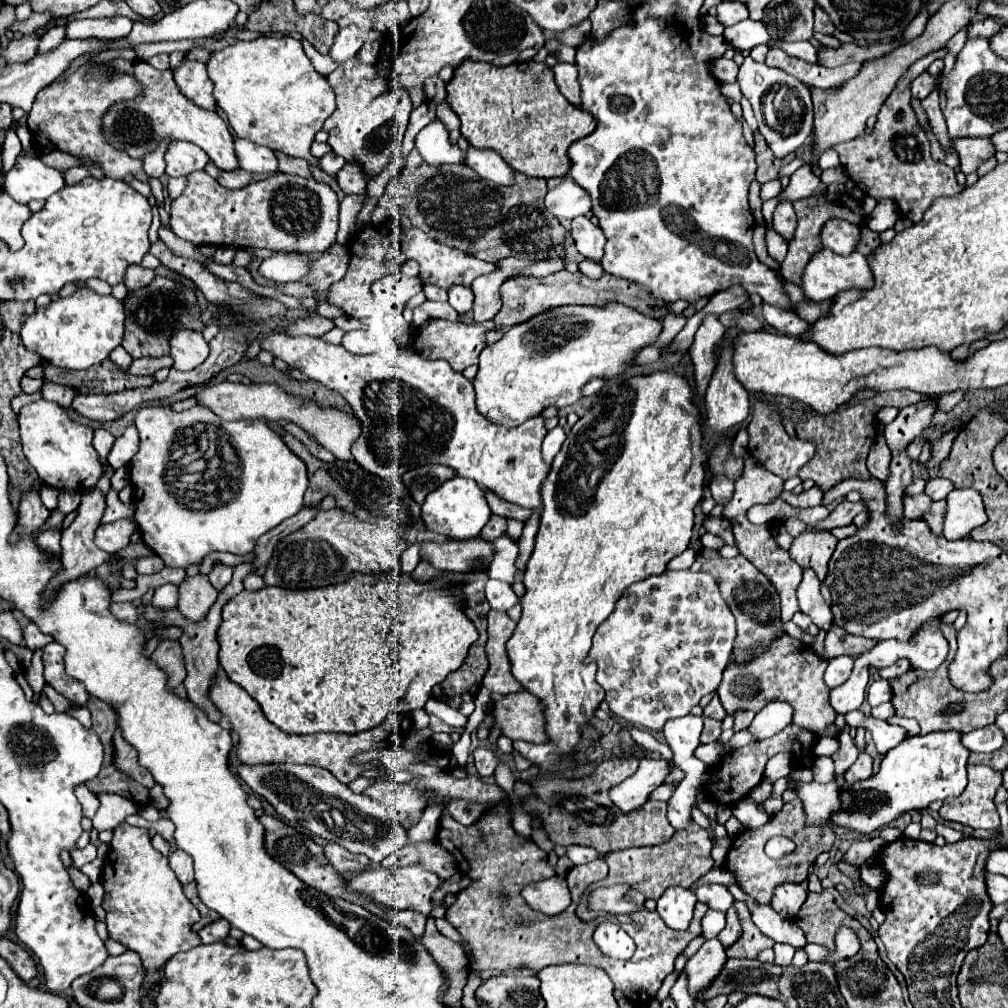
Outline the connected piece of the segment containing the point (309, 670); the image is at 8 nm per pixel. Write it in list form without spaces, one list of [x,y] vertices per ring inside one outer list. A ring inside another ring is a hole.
[[[377,572],[377,574],[351,574],[341,584],[331,584],[325,588],[307,588],[307,590],[287,590],[279,586],[265,586],[261,590],[249,592],[243,590],[237,596],[233,596],[223,606],[223,624],[219,628],[219,664],[227,672],[227,676],[237,682],[253,700],[259,702],[265,718],[279,726],[285,732],[293,734],[313,734],[313,732],[345,732],[355,734],[363,730],[371,730],[379,726],[391,712],[409,714],[413,710],[419,710],[425,706],[425,702],[431,696],[433,686],[441,684],[447,674],[455,672],[467,658],[469,646],[477,640],[477,630],[473,622],[465,614],[465,598],[463,598],[465,584],[447,580],[445,576],[437,576],[427,582],[417,582],[409,574],[403,576],[401,572]]]

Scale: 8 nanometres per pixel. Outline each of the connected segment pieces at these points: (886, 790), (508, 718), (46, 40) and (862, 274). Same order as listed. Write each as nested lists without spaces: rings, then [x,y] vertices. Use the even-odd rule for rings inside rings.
[[[931,732],[927,736],[911,736],[903,740],[883,756],[875,774],[841,788],[839,798],[843,808],[833,814],[835,826],[857,834],[871,834],[905,812],[925,810],[935,800],[959,796],[967,786],[965,766],[969,756],[969,750],[959,742],[959,738],[961,732]],[[847,798],[851,800],[847,802]]]
[[[525,690],[505,694],[503,700],[493,704],[493,728],[499,728],[511,740],[545,742],[541,710],[539,700]]]
[[[66,26],[51,28],[40,40],[38,53],[45,53],[57,47],[64,38]]]
[[[819,250],[811,256],[811,262],[805,266],[803,276],[801,276],[801,290],[809,300],[831,300],[831,296],[849,290],[849,288],[871,288],[873,286],[873,276],[871,270],[867,266],[865,256],[861,256],[859,252],[847,254],[847,256],[839,256],[833,250]]]

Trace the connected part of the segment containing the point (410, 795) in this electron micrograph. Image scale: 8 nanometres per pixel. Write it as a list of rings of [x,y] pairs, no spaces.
[[[393,780],[377,782],[369,786],[363,794],[369,796],[371,800],[385,804],[389,810],[395,810],[397,820],[403,824],[405,830],[409,830],[421,820],[421,812],[427,804],[425,794],[421,790],[411,790],[411,786],[397,784]]]

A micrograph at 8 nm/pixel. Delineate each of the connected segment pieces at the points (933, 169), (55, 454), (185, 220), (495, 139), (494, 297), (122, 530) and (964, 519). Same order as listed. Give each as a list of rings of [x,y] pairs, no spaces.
[[[937,50],[937,54],[929,54],[915,62],[905,76],[899,78],[895,90],[881,106],[881,112],[877,114],[877,122],[871,134],[863,134],[851,142],[851,146],[835,146],[839,160],[849,174],[849,178],[861,188],[863,194],[881,200],[889,198],[895,200],[895,204],[901,208],[901,212],[913,220],[919,222],[923,212],[933,204],[935,198],[941,196],[955,196],[961,192],[961,186],[955,180],[955,172],[943,164],[935,162],[929,154],[929,138],[921,124],[915,118],[915,112],[909,104],[911,90],[909,84],[915,76],[927,70],[927,66],[935,58],[943,58],[945,50]]]
[[[39,400],[27,404],[19,414],[21,444],[27,460],[35,466],[43,484],[57,490],[91,490],[101,478],[99,456],[93,448],[93,430],[69,418],[69,414],[55,402]]]
[[[201,170],[187,176],[183,194],[171,204],[169,224],[179,238],[195,246],[321,252],[335,242],[339,200],[327,184],[295,174],[277,172],[241,190],[229,190]]]
[[[465,62],[459,70],[455,70],[453,80],[447,84],[447,102],[453,106],[453,112],[461,120],[461,136],[469,140],[475,148],[491,148],[495,150],[515,172],[537,176],[537,178],[551,178],[551,176],[567,176],[571,170],[571,158],[567,148],[591,134],[597,126],[595,118],[579,108],[573,106],[559,94],[551,68],[537,62],[521,62],[509,66],[493,66],[485,62]]]
[[[509,258],[509,260],[501,260],[499,266],[501,270],[489,276],[481,276],[473,282],[471,290],[475,294],[475,304],[473,304],[473,314],[475,314],[475,322],[487,322],[491,320],[499,308],[501,308],[501,298],[499,298],[499,286],[509,278],[511,272],[523,268],[531,264],[529,260],[517,260],[517,258]]]
[[[121,518],[111,524],[103,524],[95,532],[95,546],[103,552],[115,554],[129,544],[133,532],[135,532],[135,520],[131,518]]]
[[[973,488],[953,490],[947,496],[947,514],[943,536],[947,540],[957,540],[969,536],[969,532],[987,522],[981,494]]]

